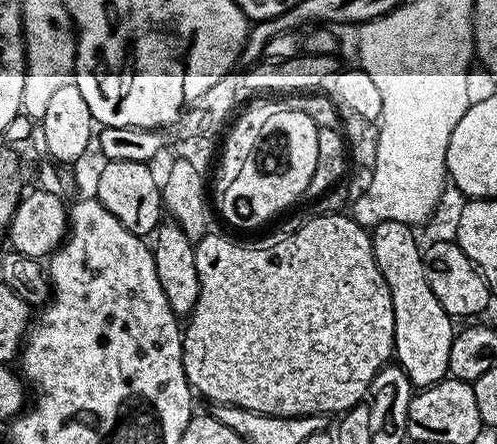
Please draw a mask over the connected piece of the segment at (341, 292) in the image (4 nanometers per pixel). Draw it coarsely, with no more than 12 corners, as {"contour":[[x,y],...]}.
{"contour":[[367,227],[197,239],[210,404],[338,416],[394,352]]}

